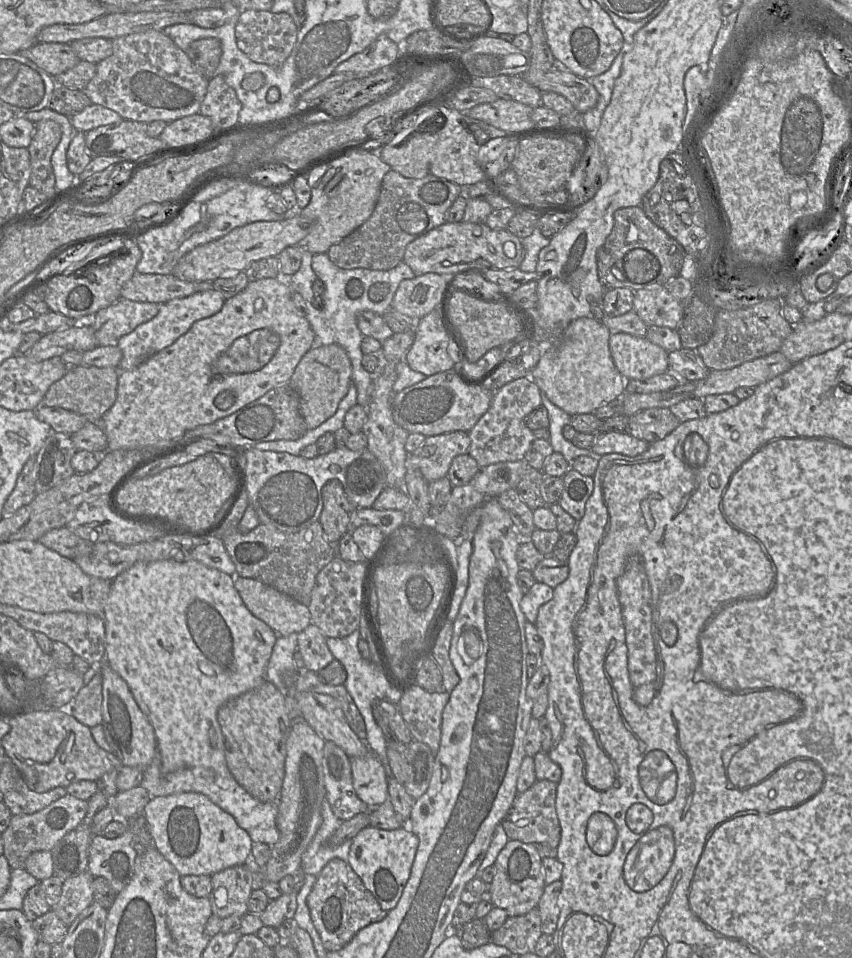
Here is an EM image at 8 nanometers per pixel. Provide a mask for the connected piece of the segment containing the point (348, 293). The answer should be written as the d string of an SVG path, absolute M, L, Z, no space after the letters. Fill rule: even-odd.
M327 253L314 254L312 259L312 269L315 272L318 279L322 280L325 284L325 291L321 295L323 301L323 308L321 310L316 309L311 302L307 305L308 314L307 320L310 323L315 338L312 344L312 348L319 348L321 346L338 344L340 345L348 354L349 359L352 365L352 376L351 384L349 386L348 392L345 397L340 401L337 411L335 414L323 422L321 425L314 429L309 429L306 434L297 439L297 440L275 440L269 442L260 442L255 445L255 447L246 447L246 448L255 448L260 451L274 451L274 452L286 452L294 456L300 456L302 449L310 444L315 444L317 439L327 432L336 432L338 429L344 426L344 418L347 411L356 405L357 403L364 408L368 408L368 405L371 401L372 392L374 389L374 381L371 373L367 372L362 366L362 357L363 352L361 350L361 342L364 335L361 333L357 325L358 315L366 310L372 311L380 316L383 316L390 308L394 298L394 295L403 280L413 279L416 277L412 269L401 261L395 268L390 270L369 270L364 268L356 268L352 270L342 269L334 265Z

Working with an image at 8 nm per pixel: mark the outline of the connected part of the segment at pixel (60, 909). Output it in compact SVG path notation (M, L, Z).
M85 871L63 882L60 898L51 910L68 928L77 916L94 902L93 879L94 877Z

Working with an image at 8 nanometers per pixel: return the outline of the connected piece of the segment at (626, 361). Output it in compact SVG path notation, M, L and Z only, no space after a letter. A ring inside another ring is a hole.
M628 333L611 334L609 348L625 380L643 380L669 371L668 352L645 337Z

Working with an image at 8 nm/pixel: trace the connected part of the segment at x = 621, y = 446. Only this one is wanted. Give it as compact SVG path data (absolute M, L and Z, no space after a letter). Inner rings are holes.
M605 432L598 434L598 438L591 450L598 458L611 453L634 457L644 453L649 446L650 443L635 438L628 432Z

